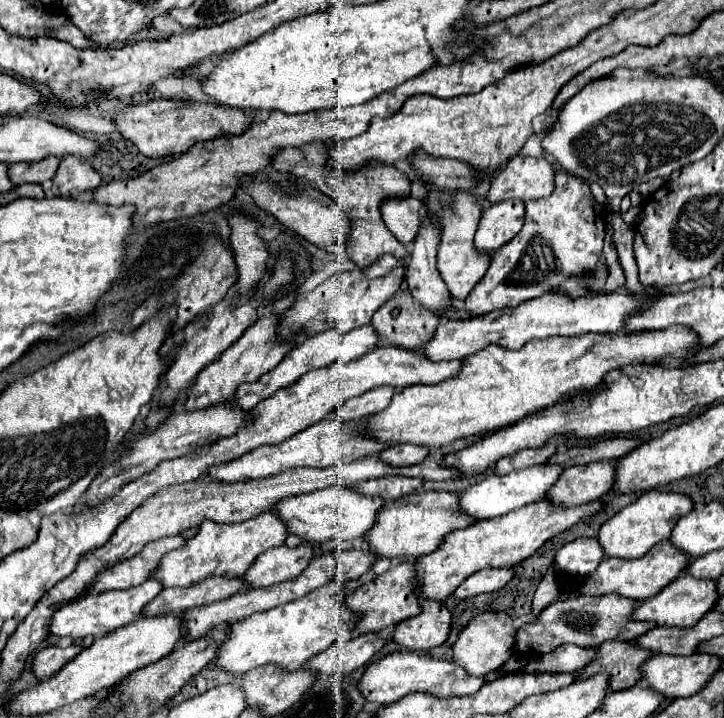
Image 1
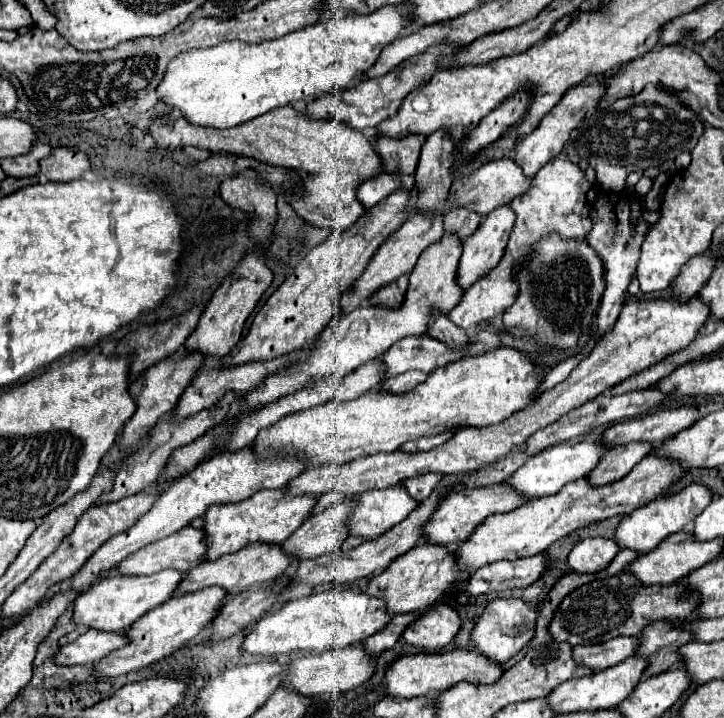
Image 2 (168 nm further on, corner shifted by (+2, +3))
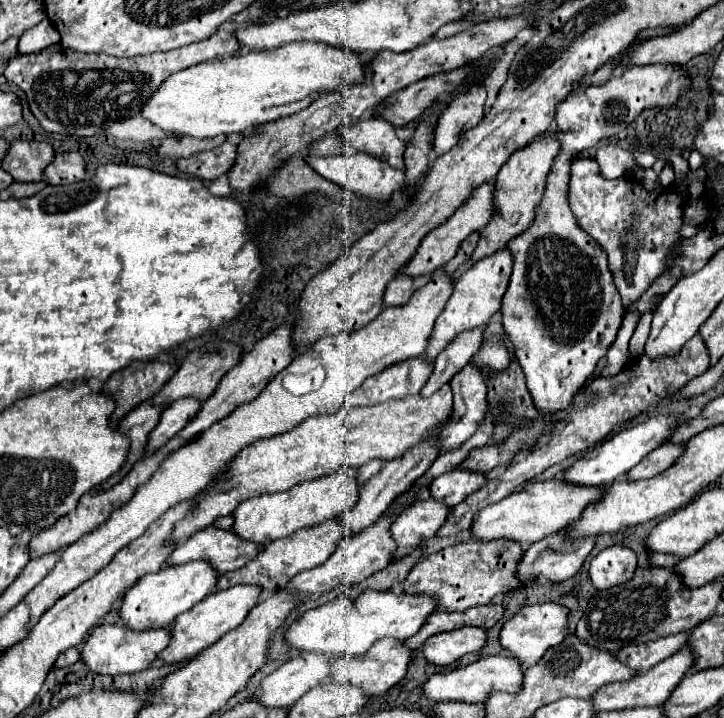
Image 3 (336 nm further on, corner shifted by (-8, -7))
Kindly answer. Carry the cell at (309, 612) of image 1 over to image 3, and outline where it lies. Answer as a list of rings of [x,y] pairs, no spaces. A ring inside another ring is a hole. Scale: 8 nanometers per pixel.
[[[366,590],[354,600],[346,596],[338,596],[332,602],[306,610],[286,632],[284,642],[286,646],[300,650],[300,652],[316,652],[328,658],[348,656],[358,658],[368,652],[368,648],[382,640],[406,640],[414,636],[422,624],[426,622],[428,614],[434,610],[434,600],[424,596],[408,596],[408,594],[392,594],[392,592],[376,592]]]

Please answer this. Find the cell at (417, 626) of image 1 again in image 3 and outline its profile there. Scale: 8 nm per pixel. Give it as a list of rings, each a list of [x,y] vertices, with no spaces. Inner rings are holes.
[[[464,626],[458,630],[442,632],[428,638],[424,642],[422,652],[428,662],[438,664],[438,666],[448,666],[456,662],[460,656],[480,650],[484,642],[486,642],[486,632],[482,628]]]

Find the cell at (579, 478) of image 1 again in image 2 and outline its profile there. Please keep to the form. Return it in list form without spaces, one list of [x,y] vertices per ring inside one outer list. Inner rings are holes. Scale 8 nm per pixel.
[[[630,442],[608,450],[602,456],[600,464],[588,474],[590,484],[602,486],[624,478],[650,450],[652,450],[652,444],[646,444],[646,442]]]

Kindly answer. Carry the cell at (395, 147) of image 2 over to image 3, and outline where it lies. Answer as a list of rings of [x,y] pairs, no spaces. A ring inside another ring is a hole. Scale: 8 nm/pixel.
[[[364,118],[348,128],[340,126],[338,132],[350,148],[372,154],[374,158],[388,162],[388,166],[404,170],[404,150],[408,140],[398,138],[396,126],[388,120]]]

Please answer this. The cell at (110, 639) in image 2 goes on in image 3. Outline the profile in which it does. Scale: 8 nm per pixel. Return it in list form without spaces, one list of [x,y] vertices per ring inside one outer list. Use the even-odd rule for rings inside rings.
[[[102,624],[94,628],[88,642],[82,648],[82,662],[96,674],[132,674],[148,668],[158,652],[162,652],[170,642],[168,630],[146,630],[144,634],[134,634],[132,630],[124,630],[118,624]]]

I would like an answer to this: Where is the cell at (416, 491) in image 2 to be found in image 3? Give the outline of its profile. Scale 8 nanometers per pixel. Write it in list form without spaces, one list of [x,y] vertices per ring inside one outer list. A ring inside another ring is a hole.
[[[452,470],[432,480],[430,494],[434,500],[442,500],[446,506],[456,506],[456,502],[462,502],[476,486],[480,486],[484,478],[480,474],[468,474],[464,470]]]

